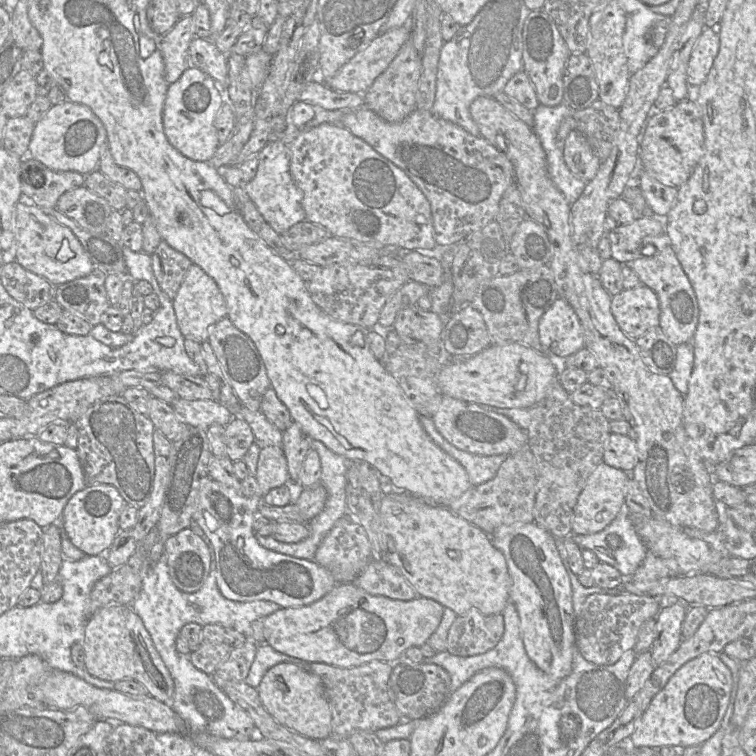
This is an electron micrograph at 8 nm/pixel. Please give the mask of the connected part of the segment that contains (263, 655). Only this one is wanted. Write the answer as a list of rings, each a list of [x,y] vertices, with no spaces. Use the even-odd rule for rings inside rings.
[[[267,643],[258,644],[255,659],[244,681],[248,685],[257,688],[266,672],[275,665],[283,662],[297,664],[305,669],[307,669],[308,665],[308,663],[298,658],[276,651]]]

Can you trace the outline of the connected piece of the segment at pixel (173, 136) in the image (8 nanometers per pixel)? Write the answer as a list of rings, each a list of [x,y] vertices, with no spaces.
[[[196,67],[186,69],[177,81],[169,85],[164,102],[163,127],[169,143],[191,160],[208,162],[220,145],[214,120],[225,101],[224,91],[206,73]]]

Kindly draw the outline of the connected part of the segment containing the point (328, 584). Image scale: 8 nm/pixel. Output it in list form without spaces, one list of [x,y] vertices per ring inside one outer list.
[[[281,447],[261,448],[255,478],[259,493],[252,497],[243,497],[239,491],[210,477],[205,477],[200,483],[192,520],[201,527],[212,546],[218,589],[232,601],[267,600],[282,608],[309,605],[337,584],[332,575],[314,560],[295,558],[262,547],[253,532],[253,522],[262,504],[262,497],[270,490],[290,482],[287,461]]]

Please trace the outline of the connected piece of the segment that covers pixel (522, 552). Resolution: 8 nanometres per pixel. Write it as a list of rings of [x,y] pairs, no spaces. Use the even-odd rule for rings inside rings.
[[[536,522],[499,527],[491,535],[492,544],[505,557],[509,575],[509,598],[519,618],[521,636],[530,660],[552,679],[561,680],[572,671],[575,646],[575,614],[572,586],[562,562],[558,539]]]

